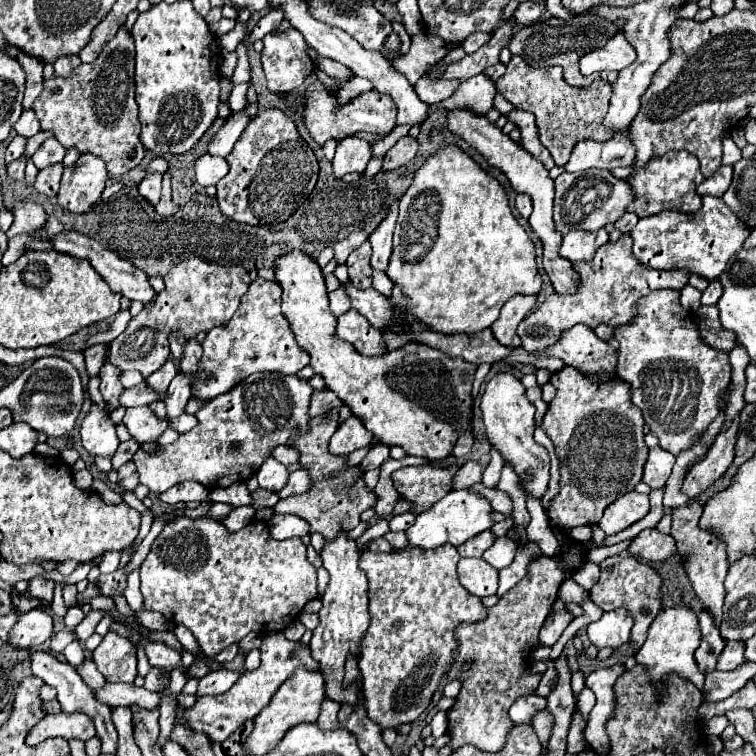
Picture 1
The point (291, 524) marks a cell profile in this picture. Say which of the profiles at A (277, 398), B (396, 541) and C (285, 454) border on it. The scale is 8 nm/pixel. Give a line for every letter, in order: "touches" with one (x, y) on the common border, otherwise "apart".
A: apart
B: apart
C: apart

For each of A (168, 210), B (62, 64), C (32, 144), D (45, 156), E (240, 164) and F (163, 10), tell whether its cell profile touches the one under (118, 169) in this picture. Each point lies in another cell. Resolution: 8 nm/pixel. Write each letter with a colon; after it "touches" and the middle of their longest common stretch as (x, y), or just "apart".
A: apart
B: touches (70, 74)
C: touches (48, 129)
D: touches (59, 142)
E: apart
F: touches (135, 90)

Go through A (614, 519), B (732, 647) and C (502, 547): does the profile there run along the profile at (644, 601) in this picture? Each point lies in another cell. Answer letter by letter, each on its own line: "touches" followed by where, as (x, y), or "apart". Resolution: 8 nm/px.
A: apart
B: apart
C: apart

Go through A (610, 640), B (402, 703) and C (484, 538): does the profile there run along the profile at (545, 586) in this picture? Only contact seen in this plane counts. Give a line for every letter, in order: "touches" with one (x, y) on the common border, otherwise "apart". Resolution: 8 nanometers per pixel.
A: apart
B: touches (454, 638)
C: apart

